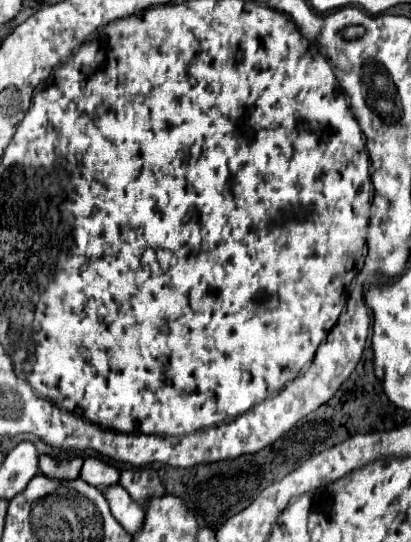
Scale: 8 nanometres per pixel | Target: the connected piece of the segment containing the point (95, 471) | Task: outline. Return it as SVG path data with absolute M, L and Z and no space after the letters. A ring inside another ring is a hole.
M84 458L80 478L94 488L108 488L112 484L118 484L118 470L100 458Z

